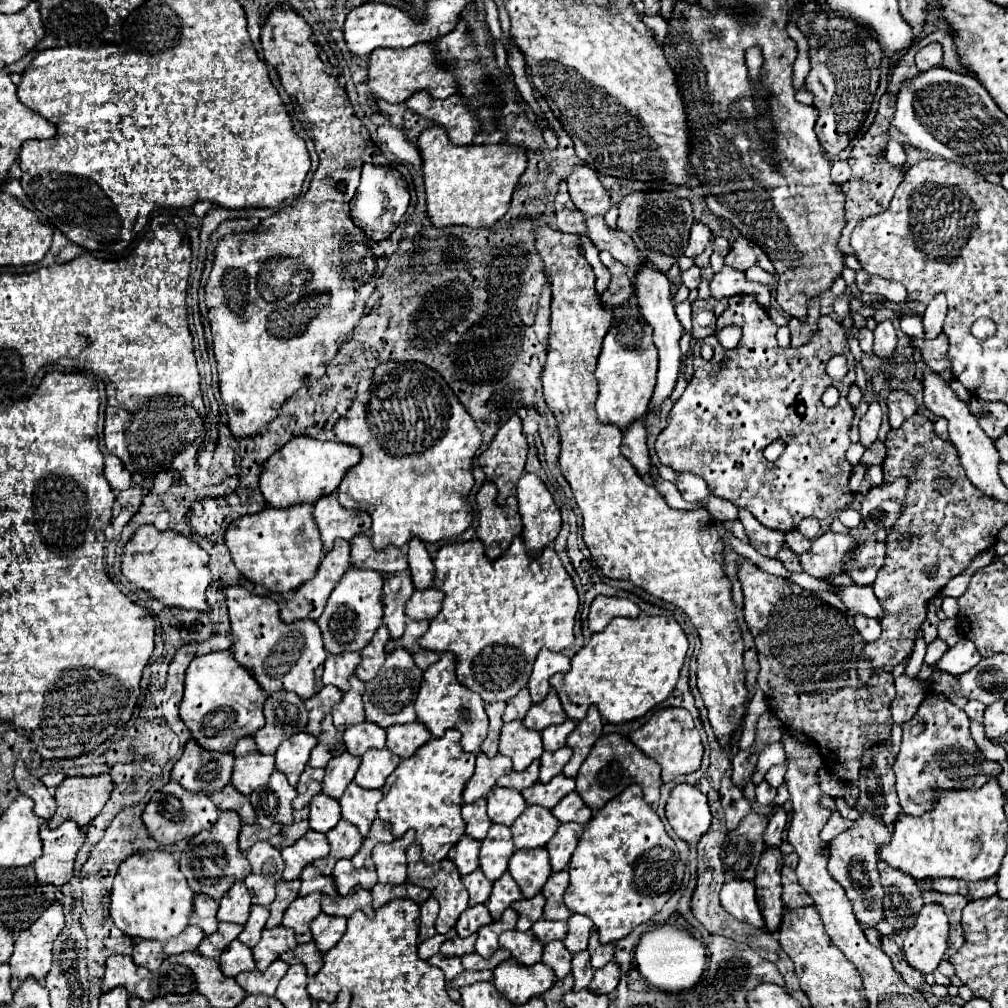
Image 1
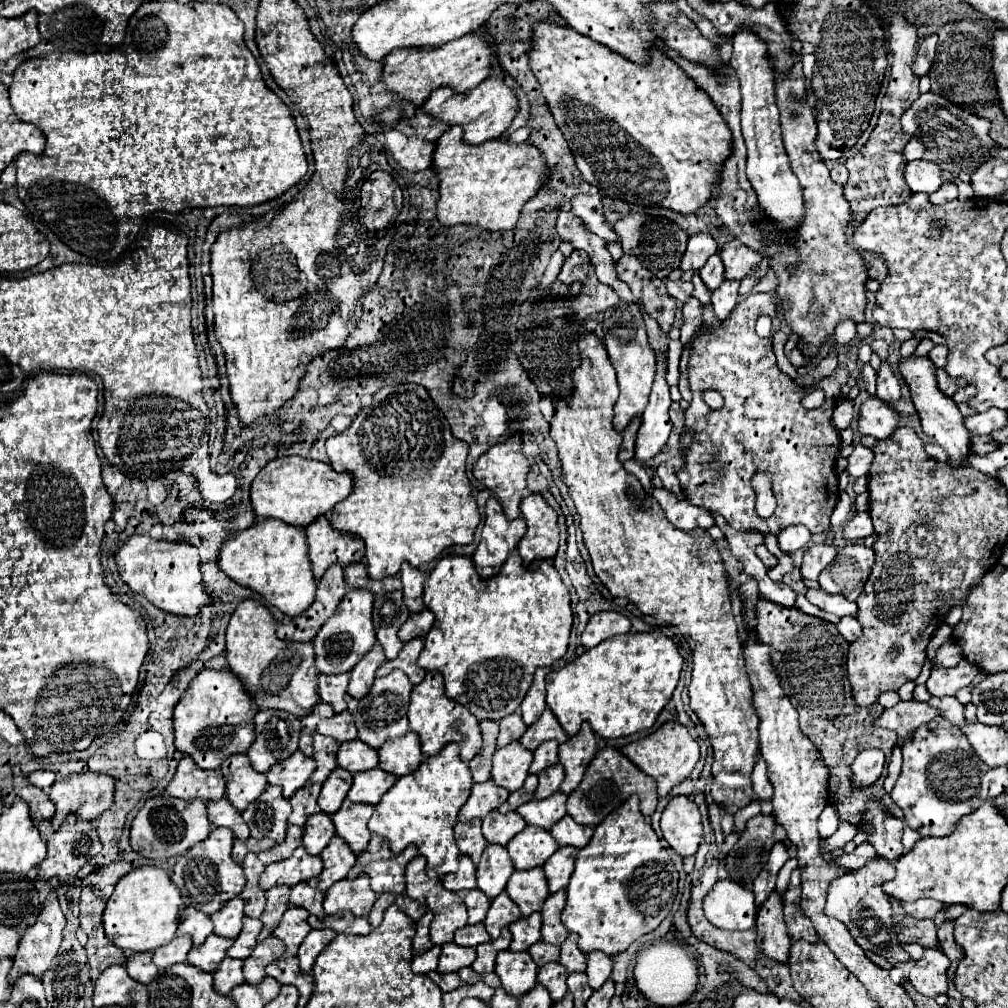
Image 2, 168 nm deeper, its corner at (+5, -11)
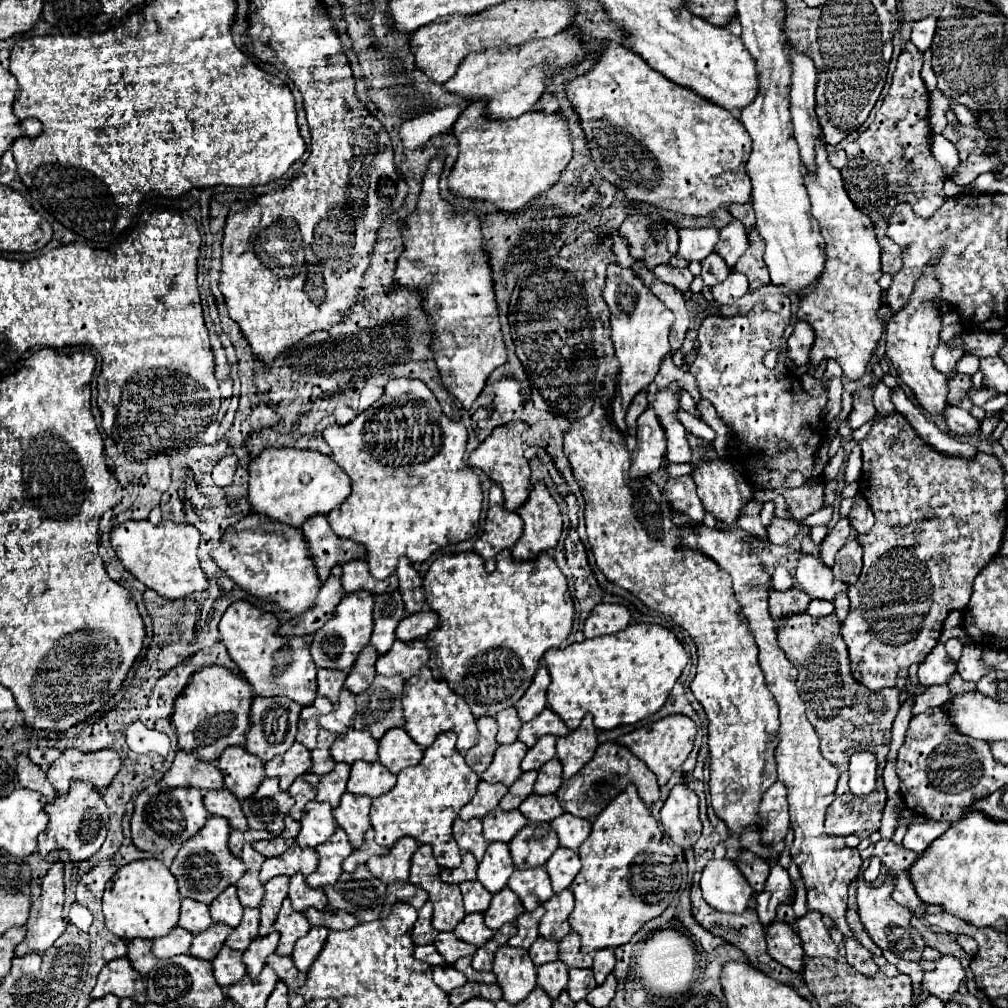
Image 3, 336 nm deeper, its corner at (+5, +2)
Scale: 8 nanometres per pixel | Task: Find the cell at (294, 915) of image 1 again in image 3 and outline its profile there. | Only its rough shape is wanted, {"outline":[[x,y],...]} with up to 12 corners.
{"outline":[[285,898],[273,928],[281,934],[277,954],[289,956],[311,924]]}

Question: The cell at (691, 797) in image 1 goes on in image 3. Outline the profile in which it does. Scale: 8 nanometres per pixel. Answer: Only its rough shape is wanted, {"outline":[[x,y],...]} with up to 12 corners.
{"outline":[[677,784],[661,808],[665,834],[681,848],[701,836],[699,800]]}

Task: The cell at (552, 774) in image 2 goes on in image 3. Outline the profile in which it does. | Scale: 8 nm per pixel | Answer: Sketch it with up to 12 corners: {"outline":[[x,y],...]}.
{"outline":[[553,758],[539,770],[535,794],[555,794],[563,782],[561,762]]}

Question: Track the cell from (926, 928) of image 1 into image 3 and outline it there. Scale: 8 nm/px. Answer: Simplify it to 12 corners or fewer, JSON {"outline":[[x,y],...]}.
{"outline":[[953,956],[921,962],[921,986],[945,1004],[965,978]]}

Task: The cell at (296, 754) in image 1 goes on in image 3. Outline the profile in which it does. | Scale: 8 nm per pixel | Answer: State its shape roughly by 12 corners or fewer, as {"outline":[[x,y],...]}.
{"outline":[[295,742],[265,764],[265,776],[287,790],[311,768],[311,752]]}

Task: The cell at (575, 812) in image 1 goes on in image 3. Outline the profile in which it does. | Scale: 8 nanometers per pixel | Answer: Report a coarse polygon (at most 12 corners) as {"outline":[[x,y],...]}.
{"outline":[[561,814],[551,822],[563,848],[577,850],[591,834],[589,820]]}

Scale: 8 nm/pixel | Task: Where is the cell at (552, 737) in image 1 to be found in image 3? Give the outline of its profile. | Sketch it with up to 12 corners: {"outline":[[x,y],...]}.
{"outline":[[543,736],[521,762],[539,770],[555,758],[555,736]]}

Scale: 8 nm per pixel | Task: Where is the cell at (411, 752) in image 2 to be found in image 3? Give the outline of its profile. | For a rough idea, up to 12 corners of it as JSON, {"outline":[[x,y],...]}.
{"outline":[[403,728],[379,740],[379,762],[393,774],[419,764],[423,750]]}

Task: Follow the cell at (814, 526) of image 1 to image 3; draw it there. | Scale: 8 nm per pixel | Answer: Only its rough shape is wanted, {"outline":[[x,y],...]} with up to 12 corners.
{"outline":[[771,518],[767,536],[785,544],[799,532],[797,520]]}

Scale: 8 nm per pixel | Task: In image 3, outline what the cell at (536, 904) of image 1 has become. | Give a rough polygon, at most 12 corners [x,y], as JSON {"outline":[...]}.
{"outline":[[543,906],[515,922],[517,934],[507,942],[529,950],[539,936]]}

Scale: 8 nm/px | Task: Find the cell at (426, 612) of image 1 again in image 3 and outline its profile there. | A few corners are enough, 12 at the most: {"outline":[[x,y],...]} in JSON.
{"outline":[[423,610],[399,622],[397,640],[425,640],[439,624],[435,612]]}

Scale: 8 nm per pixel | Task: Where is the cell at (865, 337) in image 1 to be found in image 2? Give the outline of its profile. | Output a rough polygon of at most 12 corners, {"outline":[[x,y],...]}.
{"outline":[[861,365],[861,379],[867,393],[875,395],[875,369]]}

